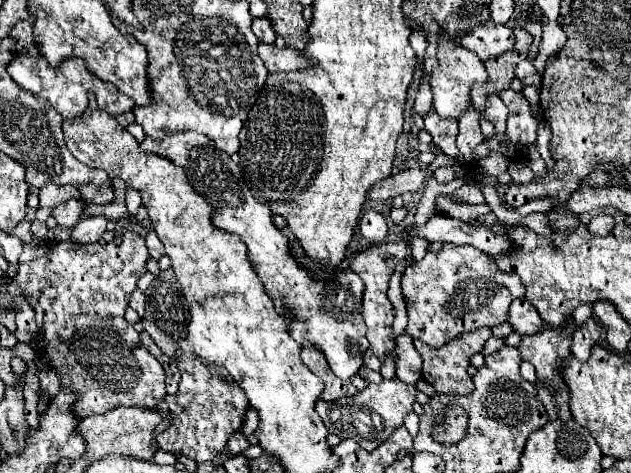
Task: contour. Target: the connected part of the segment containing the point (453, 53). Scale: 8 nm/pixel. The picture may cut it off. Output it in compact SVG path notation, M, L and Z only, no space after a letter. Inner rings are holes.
M441 36L437 38L437 46L439 46L439 66L437 70L433 70L431 74L431 92L433 92L433 108L439 116L443 118L459 118L469 102L469 90L475 82L487 82L487 70L483 66L483 62L477 58L477 54L473 54L471 50L457 46L455 42L449 42L449 38Z

